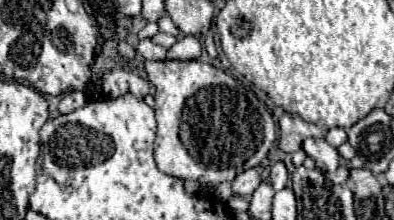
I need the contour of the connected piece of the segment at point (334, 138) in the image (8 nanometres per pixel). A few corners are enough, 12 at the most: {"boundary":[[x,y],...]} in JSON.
{"boundary":[[331,128],[325,140],[339,148],[347,142],[343,128]]}

